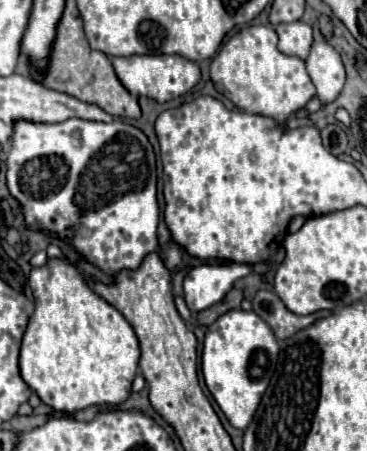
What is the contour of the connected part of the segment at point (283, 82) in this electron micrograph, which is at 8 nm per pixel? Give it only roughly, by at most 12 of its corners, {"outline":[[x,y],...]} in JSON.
{"outline":[[274,27],[240,29],[212,59],[216,89],[284,125],[316,97]]}

